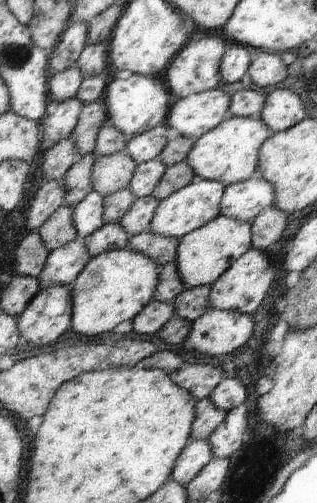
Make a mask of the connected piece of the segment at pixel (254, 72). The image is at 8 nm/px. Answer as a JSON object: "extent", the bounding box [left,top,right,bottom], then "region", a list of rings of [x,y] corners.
{"extent":[247,51,288,90],"region":[[[268,51],[260,53],[251,62],[247,73],[250,80],[260,90],[264,90],[266,86],[276,86],[278,82],[282,82],[288,76],[288,66],[282,61],[281,54]]]}

